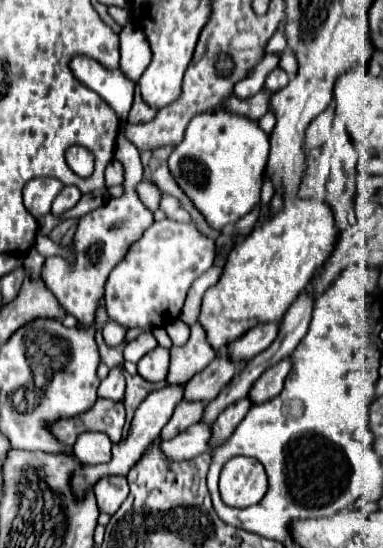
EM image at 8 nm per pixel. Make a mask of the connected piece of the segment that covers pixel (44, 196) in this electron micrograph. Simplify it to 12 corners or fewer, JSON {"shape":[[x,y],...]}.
{"shape":[[34,178],[24,186],[24,206],[40,218],[64,184]]}

